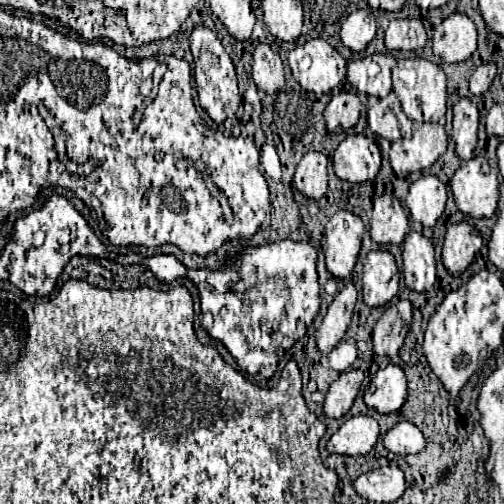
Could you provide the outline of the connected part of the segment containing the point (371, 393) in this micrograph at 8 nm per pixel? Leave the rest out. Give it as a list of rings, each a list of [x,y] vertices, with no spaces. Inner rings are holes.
[[[388,365],[380,369],[368,389],[364,391],[364,403],[378,413],[396,413],[404,405],[408,395],[404,371],[398,365]]]

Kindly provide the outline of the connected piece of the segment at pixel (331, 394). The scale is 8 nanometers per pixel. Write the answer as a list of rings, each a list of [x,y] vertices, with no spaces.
[[[350,369],[340,373],[340,377],[330,385],[328,395],[324,399],[324,415],[330,419],[342,419],[350,411],[356,399],[362,379],[364,373],[360,369]]]

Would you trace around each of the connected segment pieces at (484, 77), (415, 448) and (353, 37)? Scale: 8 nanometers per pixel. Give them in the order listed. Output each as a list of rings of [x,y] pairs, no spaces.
[[[484,63],[480,67],[476,67],[476,71],[470,77],[470,93],[474,97],[480,97],[488,91],[488,87],[492,85],[496,77],[496,65],[494,63]]]
[[[400,421],[384,435],[384,447],[398,455],[414,455],[420,453],[426,445],[422,431],[410,421]]]
[[[358,9],[348,15],[348,19],[342,23],[340,39],[342,45],[350,51],[364,51],[368,43],[376,37],[376,19],[368,9]]]

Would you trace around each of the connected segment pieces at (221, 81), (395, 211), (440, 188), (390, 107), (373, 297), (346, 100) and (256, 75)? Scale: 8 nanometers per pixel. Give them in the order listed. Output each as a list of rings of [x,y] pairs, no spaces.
[[[196,27],[190,33],[190,51],[194,55],[194,79],[198,89],[198,101],[202,109],[216,121],[222,123],[224,119],[232,117],[240,105],[240,93],[236,83],[236,71],[232,59],[224,51],[220,39],[208,27]]]
[[[382,195],[374,201],[370,219],[370,235],[380,245],[402,245],[408,235],[408,217],[402,211],[400,201],[394,195]]]
[[[424,175],[410,185],[406,199],[410,217],[426,229],[432,229],[446,207],[446,187],[434,175]]]
[[[390,93],[384,99],[378,99],[368,109],[368,125],[376,135],[388,141],[408,139],[414,131],[414,123],[404,115],[400,101],[394,93]]]
[[[370,251],[364,263],[362,297],[368,307],[386,305],[398,291],[398,267],[388,251]]]
[[[348,91],[336,93],[324,111],[324,121],[328,131],[340,135],[352,129],[358,123],[360,111],[362,111],[362,103],[356,93],[348,93]]]
[[[258,45],[252,61],[252,79],[264,93],[276,93],[284,87],[284,65],[270,45]]]

